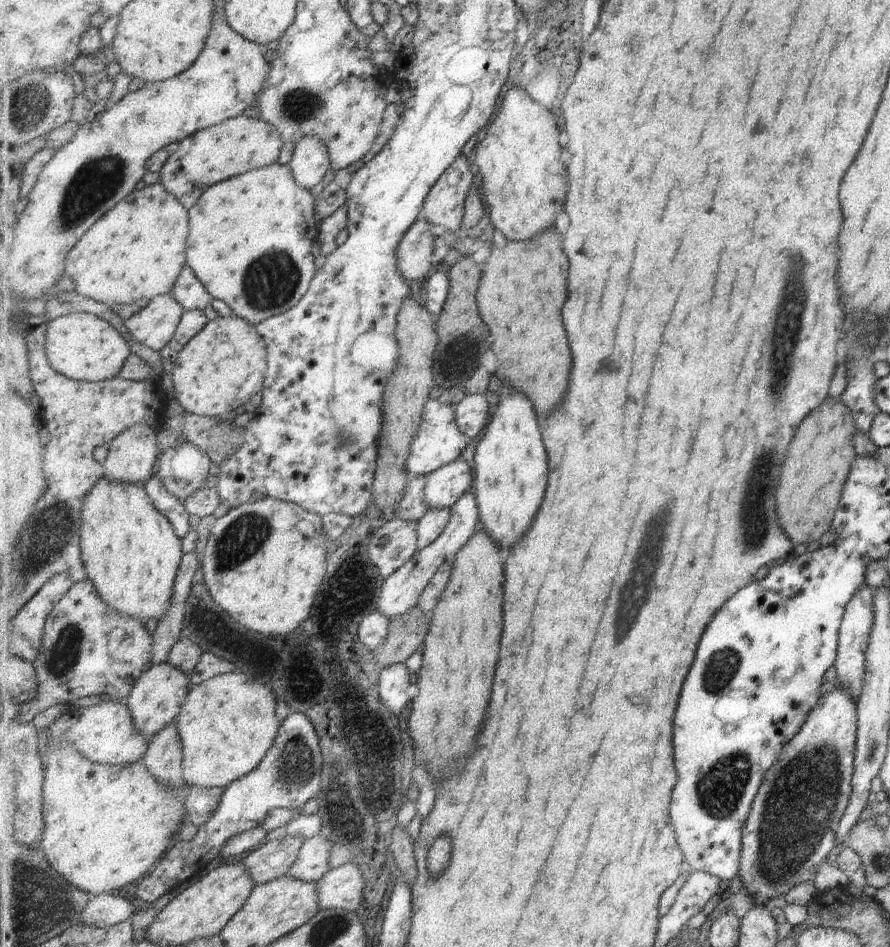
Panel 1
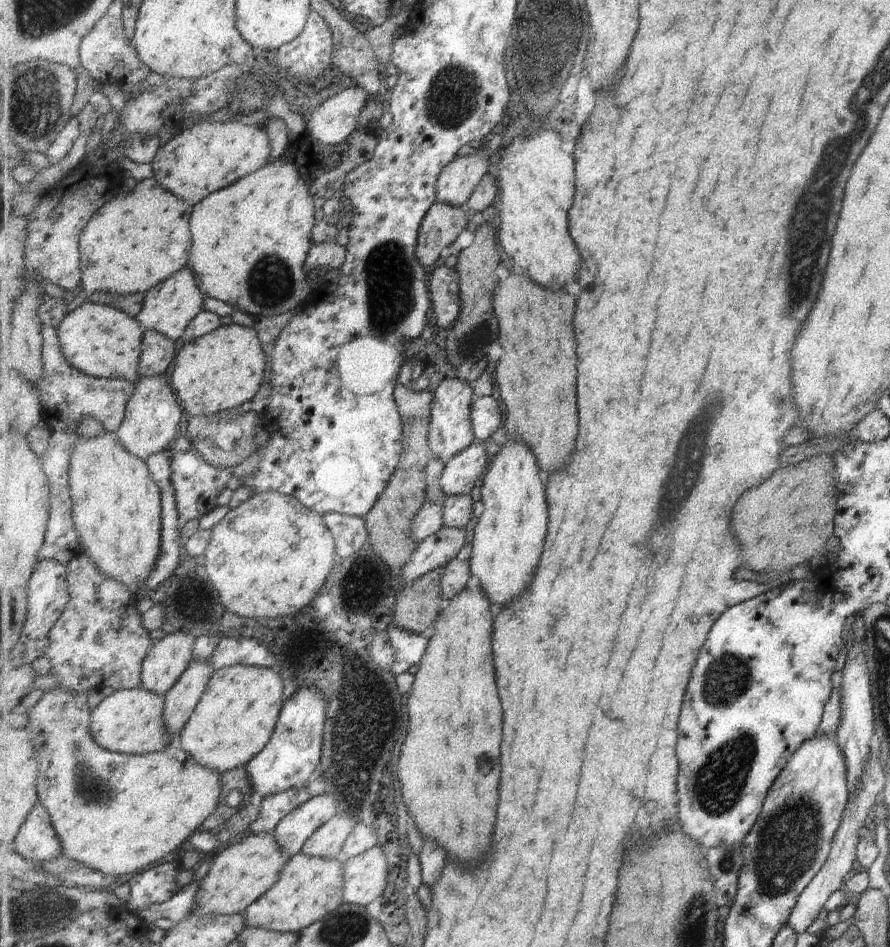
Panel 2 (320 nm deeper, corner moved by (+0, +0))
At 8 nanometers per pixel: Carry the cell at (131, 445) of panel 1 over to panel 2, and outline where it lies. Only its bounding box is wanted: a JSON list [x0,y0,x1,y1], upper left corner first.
[118,373,183,462]

